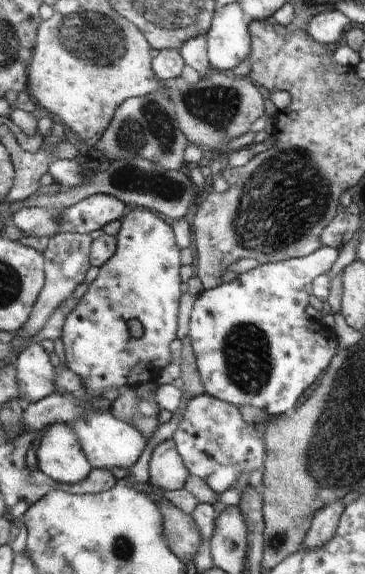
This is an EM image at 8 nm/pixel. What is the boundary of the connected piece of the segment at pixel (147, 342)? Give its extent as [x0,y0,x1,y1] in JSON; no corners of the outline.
[61,207,181,395]

